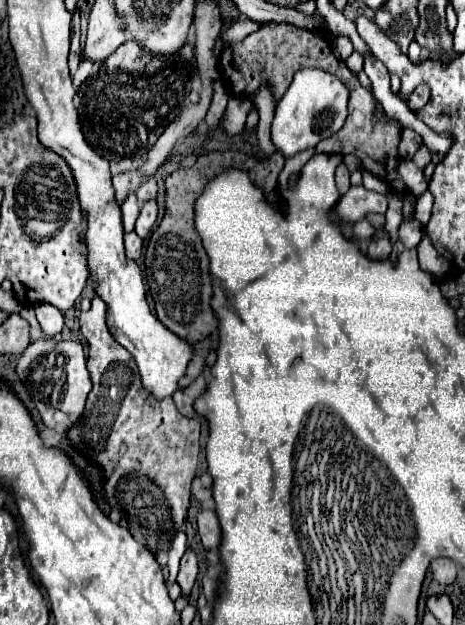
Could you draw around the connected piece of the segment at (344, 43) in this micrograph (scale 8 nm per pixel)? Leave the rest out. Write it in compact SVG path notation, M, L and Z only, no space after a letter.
M339 37L335 43L333 43L333 53L335 57L339 57L341 61L345 61L351 53L353 53L353 45L347 37Z

